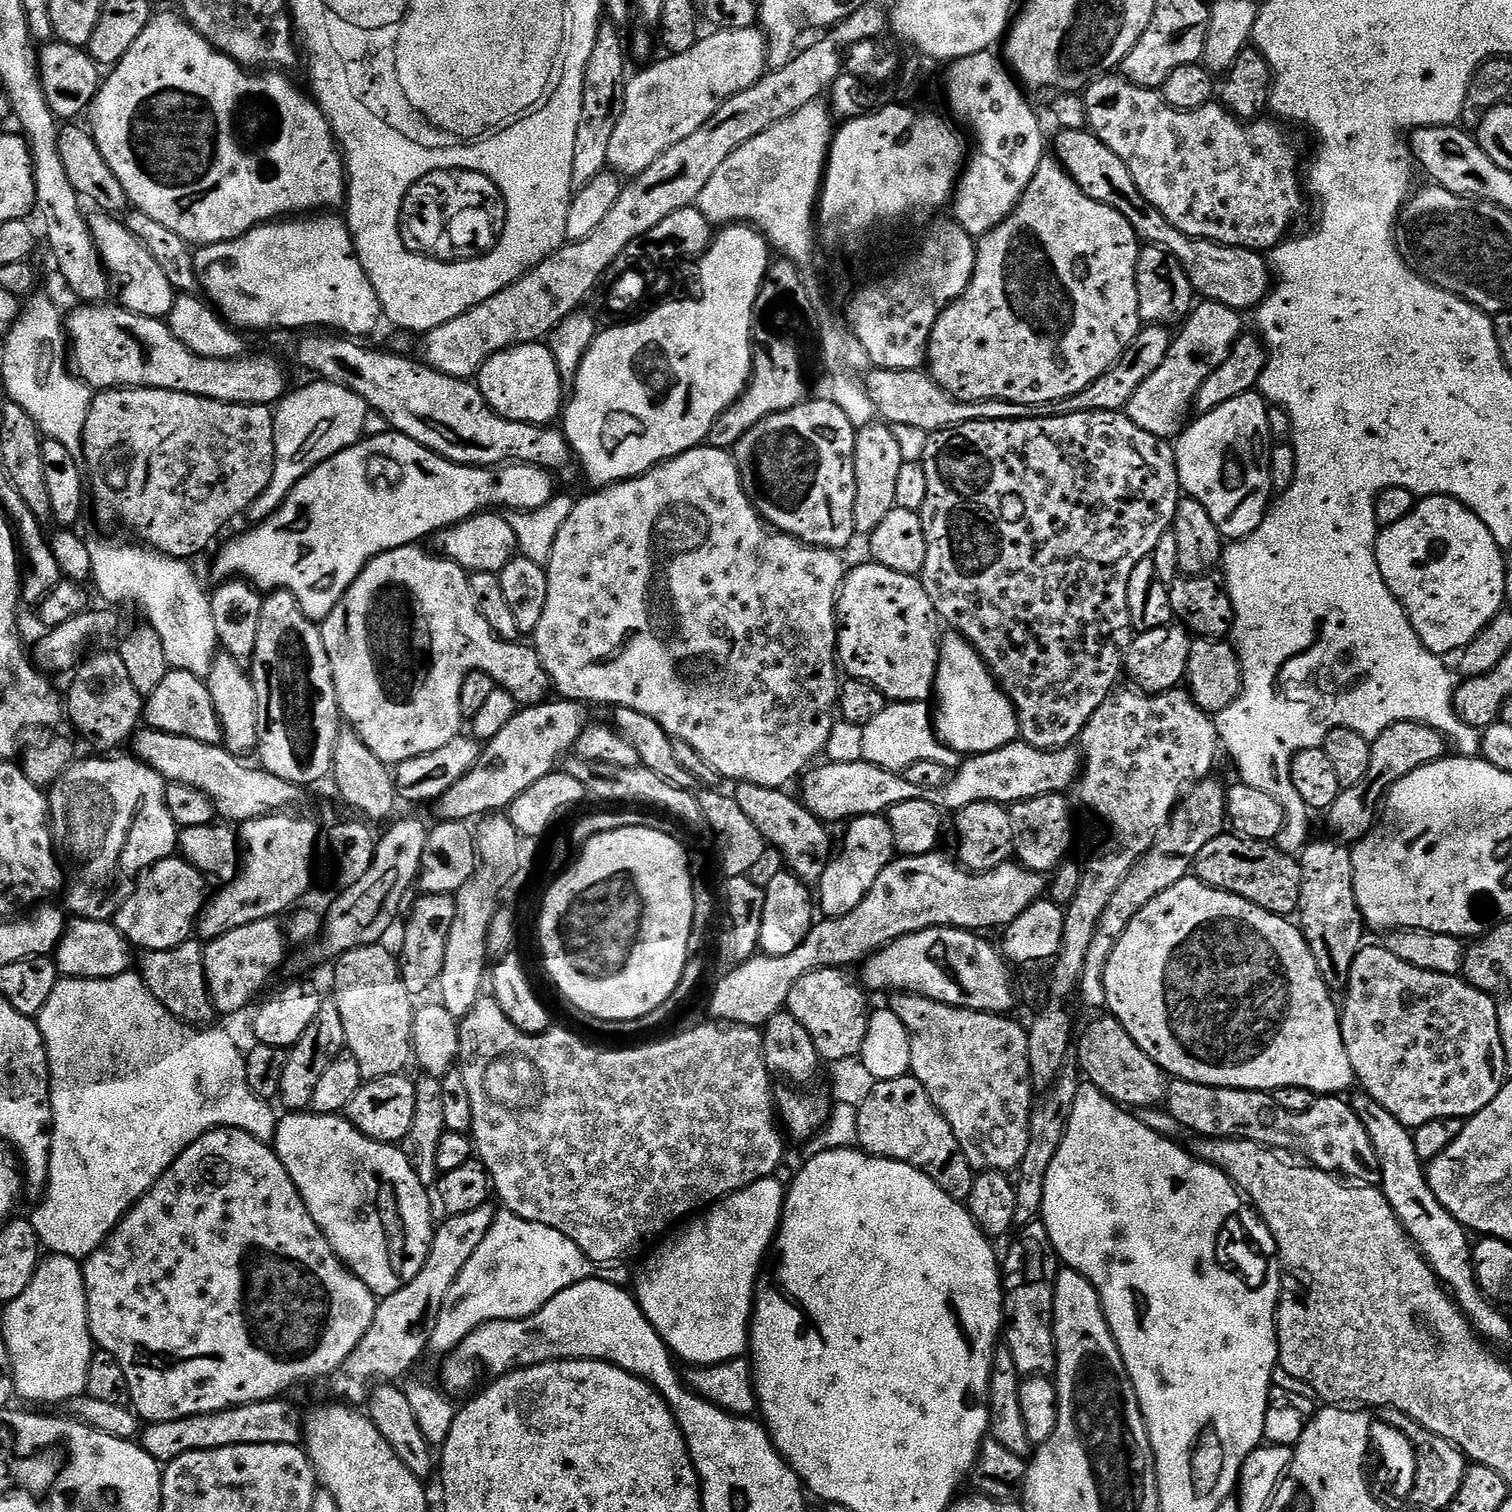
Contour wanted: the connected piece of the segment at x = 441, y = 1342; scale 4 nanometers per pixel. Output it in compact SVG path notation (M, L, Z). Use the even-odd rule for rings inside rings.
M507 1210L497 1211L494 1222L482 1238L478 1250L462 1266L462 1274L454 1278L454 1286L438 1310L434 1330L428 1339L429 1349L434 1353L452 1352L478 1326L491 1320L525 1320L530 1314L542 1310L554 1294L562 1294L570 1286L583 1280L605 1280L607 1284L627 1285L630 1272L624 1266L598 1267L591 1258L582 1254L582 1250L562 1230L518 1218L518 1214Z

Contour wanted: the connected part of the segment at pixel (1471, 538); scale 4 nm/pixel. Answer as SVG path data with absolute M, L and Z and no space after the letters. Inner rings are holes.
M1425 496L1417 499L1414 510L1410 514L1406 514L1406 518L1402 518L1402 522L1394 522L1394 526L1389 528L1380 528L1376 538L1376 561L1378 562L1378 570L1382 570L1382 578L1386 582L1386 586L1390 586L1394 598L1398 598L1398 602L1404 607L1404 613L1408 615L1410 626L1414 626L1414 630L1418 634L1420 641L1426 646L1426 650L1430 650L1441 658L1447 657L1447 652L1456 654L1463 650L1505 607L1505 555L1505 549L1500 548L1498 542L1494 542L1494 534L1490 534L1490 530L1486 530L1486 522L1482 522L1482 518L1478 518L1478 514L1471 512L1462 502L1458 502L1449 496Z

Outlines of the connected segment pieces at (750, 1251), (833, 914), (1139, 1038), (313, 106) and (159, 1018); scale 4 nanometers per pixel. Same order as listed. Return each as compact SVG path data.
M776 1178L759 1180L705 1207L671 1234L665 1235L655 1245L657 1248L645 1258L640 1273L637 1276L635 1273L636 1301L677 1361L685 1360L688 1366L725 1364L741 1359L748 1352L748 1330L752 1323L756 1281L762 1276L760 1263L767 1252L769 1255L784 1216L786 1188L778 1181Z
M887 815L857 816L847 828L844 845L841 848L839 845L838 851L828 861L818 885L818 912L821 917L829 920L850 914L850 910L854 910L854 906L858 906L858 902L870 894L870 886L878 882L878 874L882 874L882 870L886 870L886 866L892 863L896 852Z
M1189 874L1165 892L1159 892L1137 914L1134 922L1126 926L1126 934L1122 934L1118 946L1114 946L1114 954L1110 954L1110 962L1104 975L1104 986L1108 999L1107 1011L1169 1077L1215 1088L1245 1088L1269 1094L1275 1094L1282 1086L1302 1086L1316 1093L1317 1097L1344 1094L1348 1087L1353 1087L1354 1077L1350 1058L1342 1042L1338 1004L1337 1001L1336 1004L1332 1001L1332 989L1326 986L1322 974L1318 974L1318 962L1314 962L1314 954L1310 954L1310 946L1305 942L1303 932L1291 919L1275 916L1234 894L1203 884L1195 875Z
M164 12L161 16L160 13L153 15L146 30L138 34L134 46L126 50L126 54L109 71L112 72L109 76L107 73L90 109L90 117L92 116L90 133L107 166L110 166L110 170L121 182L122 189L128 196L129 205L135 211L154 218L154 222L162 222L166 230L174 230L174 234L178 234L178 238L185 240L189 246L221 244L223 240L236 240L239 236L246 235L251 228L258 228L262 224L270 224L293 214L312 214L317 210L339 209L336 207L339 204L341 207L346 200L344 158L332 132L332 124L315 99L305 89L304 93L288 77L291 75L283 71L249 70L234 62L225 52L220 52L206 38L202 38L202 34L198 34L198 30L194 30L183 15L173 12Z
M135 971L122 974L118 978L106 978L105 980L57 979L54 994L50 994L50 1002L42 1006L38 1023L48 1051L50 1098L52 1099L52 1153L50 1154L48 1187L44 1189L42 1199L39 1201L41 1204L37 1206L36 1213L31 1213L30 1219L41 1245L49 1253L83 1261L98 1251L108 1239L108 1235L119 1226L120 1219L160 1181L164 1171L199 1136L204 1136L216 1128L237 1128L250 1133L266 1145L271 1145L276 1139L278 1112L272 1109L273 1105L269 1101L259 1100L254 1090L250 1090L250 1082L246 1082L245 1053L242 1048L240 1052L235 1038L224 1028L185 1024L174 1014L170 1014L166 1006L162 1006L162 1002L158 1002L158 998L150 994L150 990L144 985L144 979Z

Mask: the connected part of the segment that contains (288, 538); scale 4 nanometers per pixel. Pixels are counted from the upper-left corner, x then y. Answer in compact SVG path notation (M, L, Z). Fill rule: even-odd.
M384 430L381 436L370 436L361 438L354 446L350 446L346 450L334 454L329 460L318 465L310 474L303 476L294 486L294 490L290 490L290 494L285 498L282 506L273 516L267 516L266 519L252 526L249 532L244 532L241 536L234 537L217 554L216 561L212 564L212 572L217 576L215 579L220 582L227 582L237 578L247 580L253 588L264 594L281 590L294 594L294 598L298 598L298 602L305 614L312 620L322 622L331 614L334 606L338 606L342 594L346 594L346 590L354 582L354 578L358 578L360 571L375 556L380 556L390 550L406 548L415 545L417 542L424 542L427 536L428 539L435 537L436 533L444 528L452 528L455 524L460 524L464 520L468 520L471 516L475 516L488 509L523 510L529 512L538 506L546 506L546 502L550 502L552 497L557 495L558 492L555 482L552 481L553 473L547 468L539 468L533 464L514 464L511 462L505 463L503 466L493 466L491 468L473 468L466 464L456 464L444 456L439 456L437 452L430 451L426 446L414 442L409 436L404 436L395 430Z

